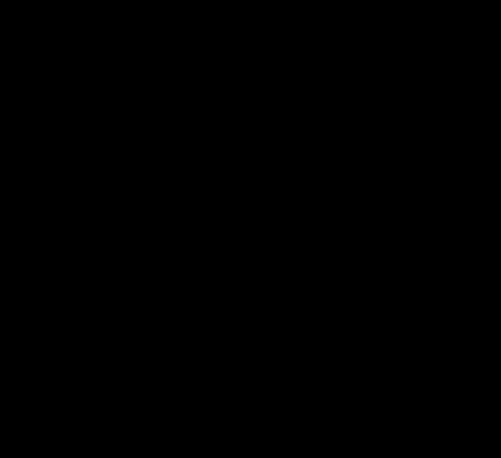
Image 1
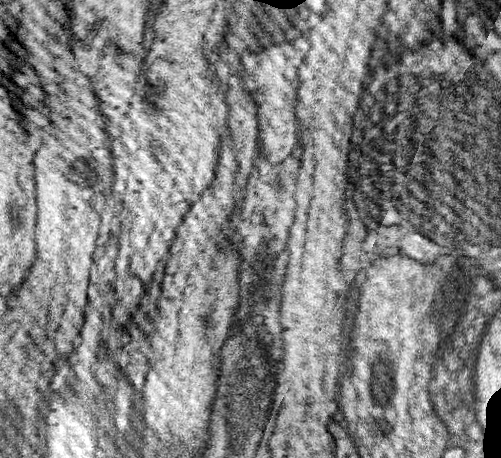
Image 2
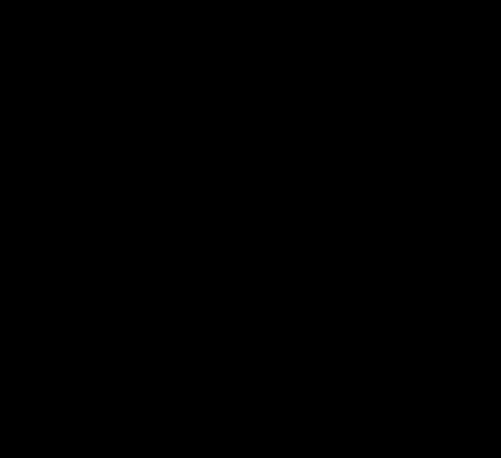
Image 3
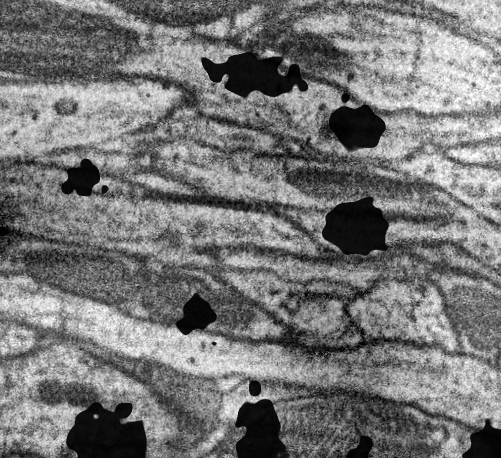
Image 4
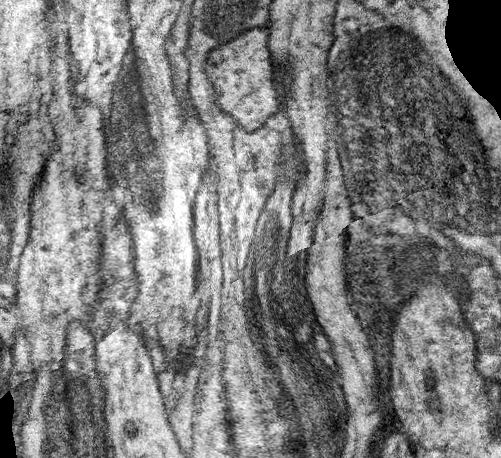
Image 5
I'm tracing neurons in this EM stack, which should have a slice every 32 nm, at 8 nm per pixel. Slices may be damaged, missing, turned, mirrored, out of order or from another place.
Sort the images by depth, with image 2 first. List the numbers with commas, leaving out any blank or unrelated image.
2, 4, 5

